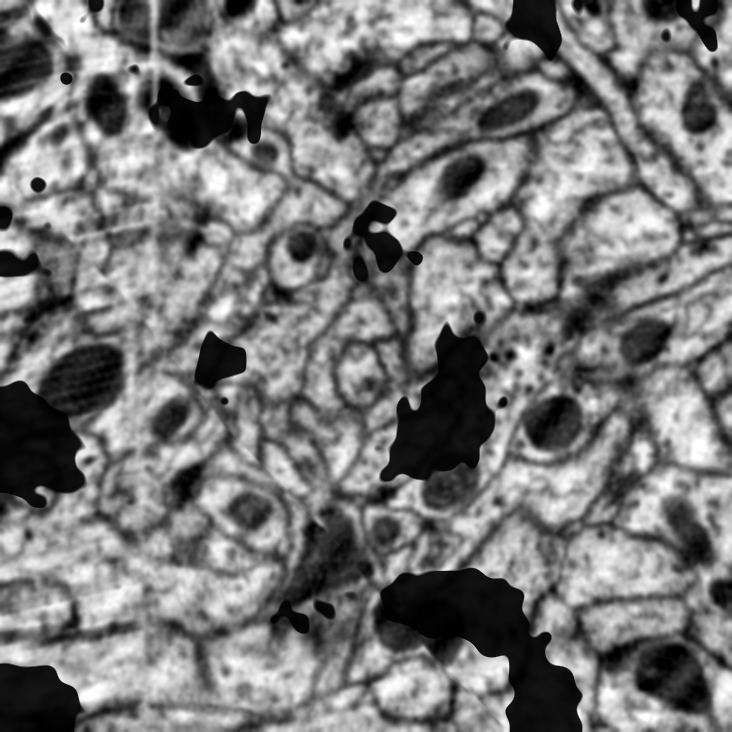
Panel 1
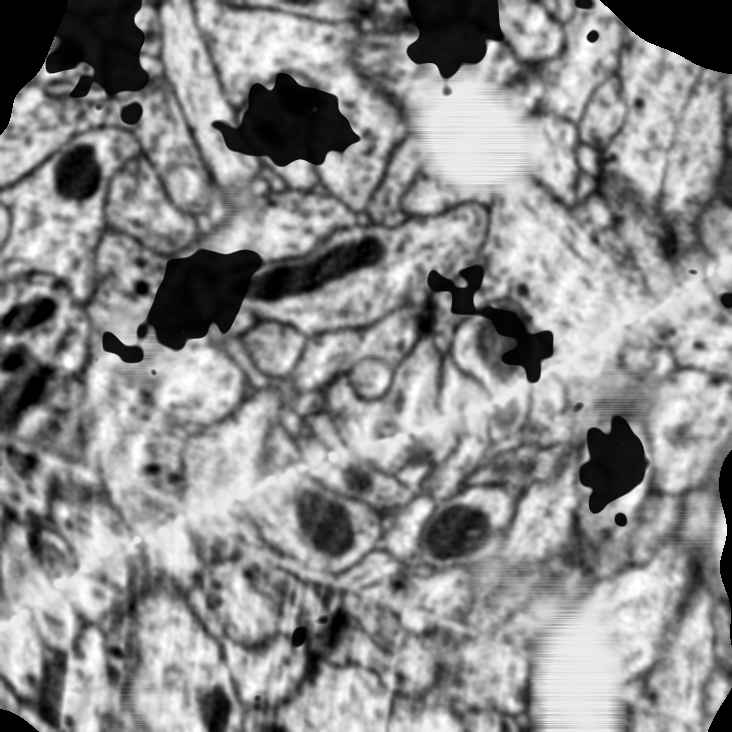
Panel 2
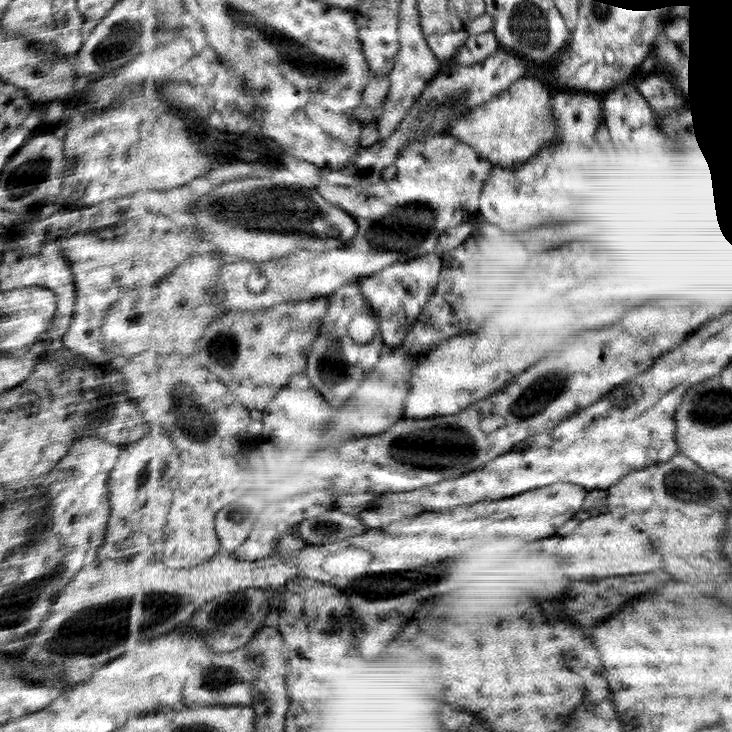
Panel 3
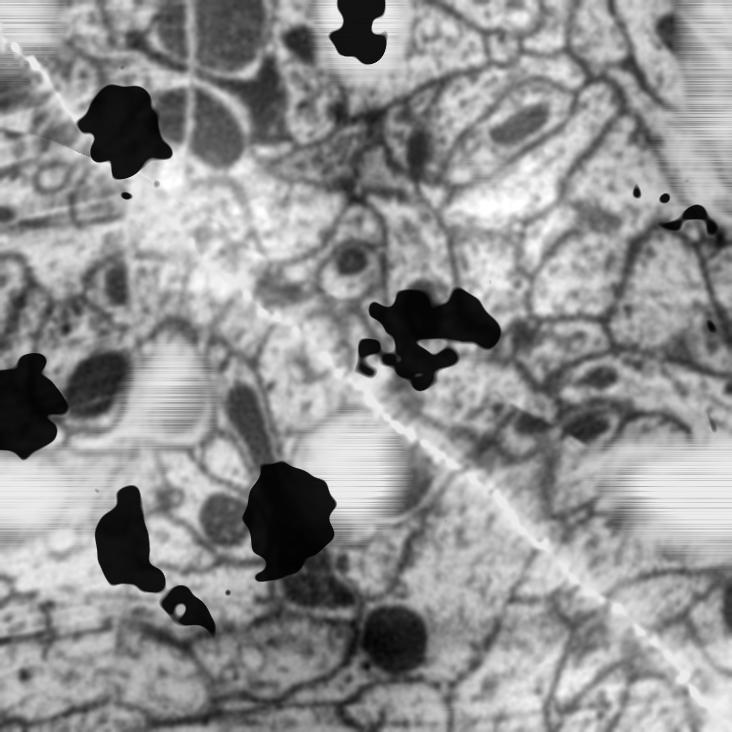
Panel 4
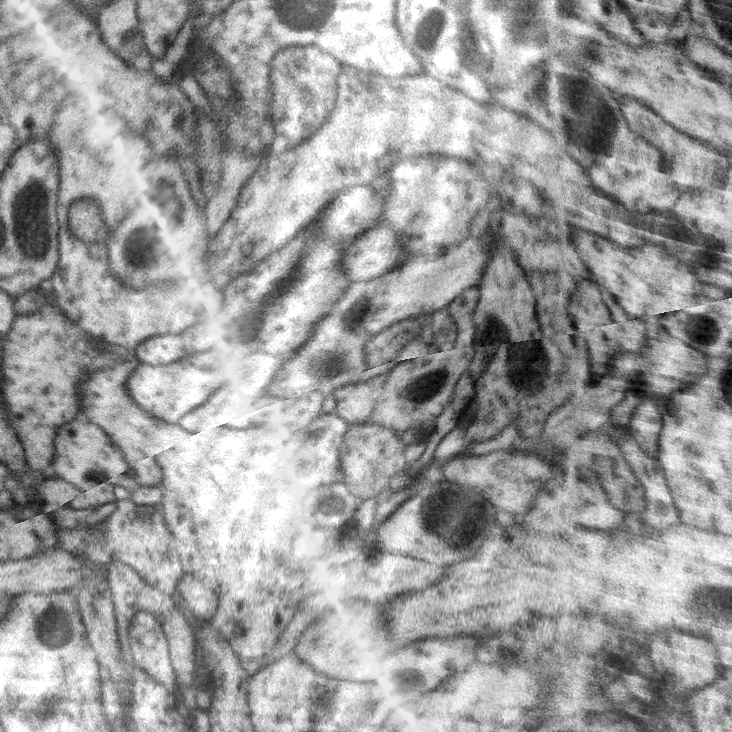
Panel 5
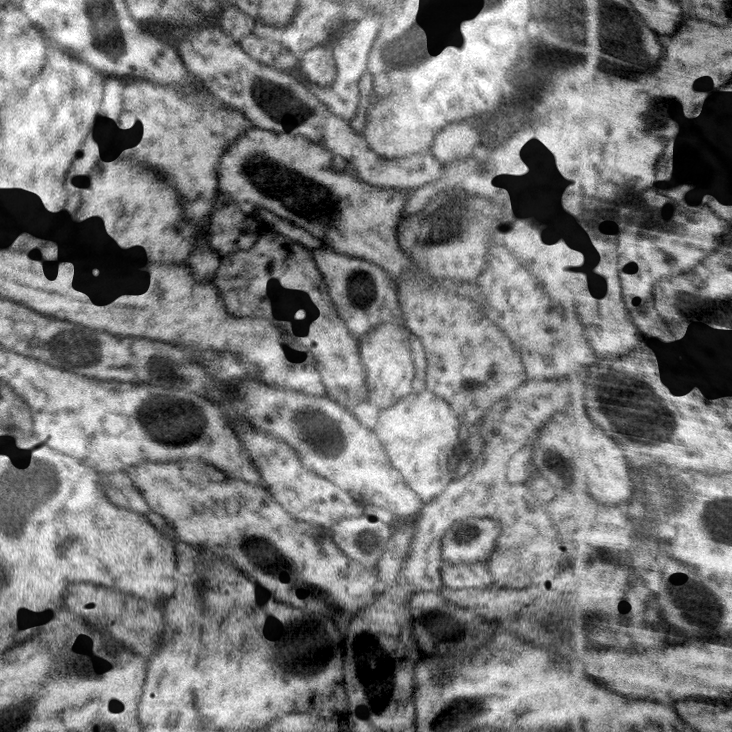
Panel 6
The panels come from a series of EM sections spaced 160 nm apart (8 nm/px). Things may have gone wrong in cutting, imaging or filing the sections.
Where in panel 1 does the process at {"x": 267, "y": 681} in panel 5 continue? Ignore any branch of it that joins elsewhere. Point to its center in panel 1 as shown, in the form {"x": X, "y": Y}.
{"x": 409, "y": 689}

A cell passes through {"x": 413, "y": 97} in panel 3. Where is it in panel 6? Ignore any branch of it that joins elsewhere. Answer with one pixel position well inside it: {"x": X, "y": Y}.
{"x": 317, "y": 65}

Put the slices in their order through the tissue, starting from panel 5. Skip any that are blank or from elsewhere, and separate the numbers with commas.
5, 2, 4, 1, 6, 3

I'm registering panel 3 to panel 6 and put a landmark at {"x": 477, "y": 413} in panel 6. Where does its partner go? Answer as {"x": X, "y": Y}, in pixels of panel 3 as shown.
{"x": 243, "y": 401}

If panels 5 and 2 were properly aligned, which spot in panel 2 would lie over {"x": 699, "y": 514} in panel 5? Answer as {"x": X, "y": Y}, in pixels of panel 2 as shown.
{"x": 377, "y": 715}

